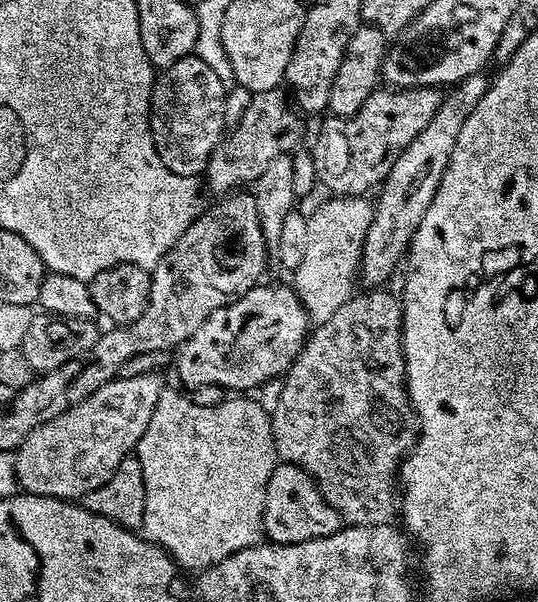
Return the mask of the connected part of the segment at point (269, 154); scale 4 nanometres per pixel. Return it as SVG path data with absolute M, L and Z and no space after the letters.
M283 90L258 91L251 96L251 103L238 118L236 128L229 130L220 145L210 157L206 172L208 187L220 193L232 193L243 183L255 184L262 177L266 165L274 161L279 155L295 152L300 138L304 135L304 123L301 112L283 95Z

